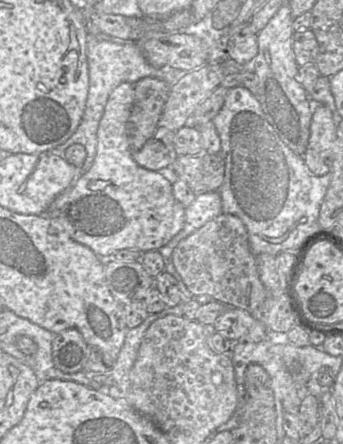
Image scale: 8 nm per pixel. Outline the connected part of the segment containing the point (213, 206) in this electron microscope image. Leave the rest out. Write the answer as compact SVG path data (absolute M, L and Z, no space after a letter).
M218 191L198 193L194 201L185 207L182 229L166 245L158 249L165 263L171 259L174 248L182 239L222 212L222 198Z

